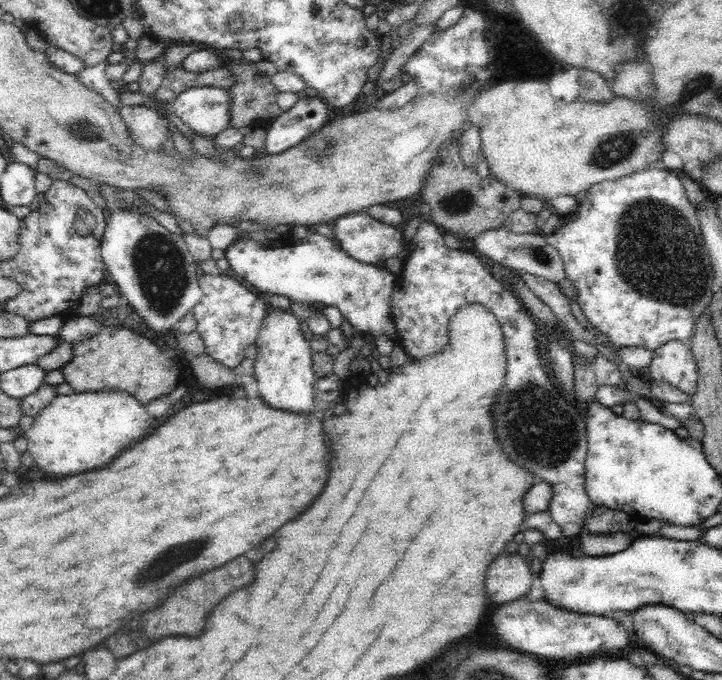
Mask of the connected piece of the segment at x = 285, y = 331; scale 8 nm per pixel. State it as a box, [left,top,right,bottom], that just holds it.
[253,309,317,413]

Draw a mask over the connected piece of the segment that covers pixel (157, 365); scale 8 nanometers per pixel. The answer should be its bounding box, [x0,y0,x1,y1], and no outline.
[60,326,182,404]

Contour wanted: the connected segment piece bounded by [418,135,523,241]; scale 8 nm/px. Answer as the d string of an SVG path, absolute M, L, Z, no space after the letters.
M458 135L445 140L436 152L432 170L418 197L430 205L429 221L446 228L453 236L476 241L484 232L502 227L514 210L521 209L522 198L518 191L511 190L506 184L490 177L480 178L475 168L467 168L460 155Z

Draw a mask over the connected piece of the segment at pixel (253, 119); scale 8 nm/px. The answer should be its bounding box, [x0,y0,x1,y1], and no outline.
[222,59,282,129]

